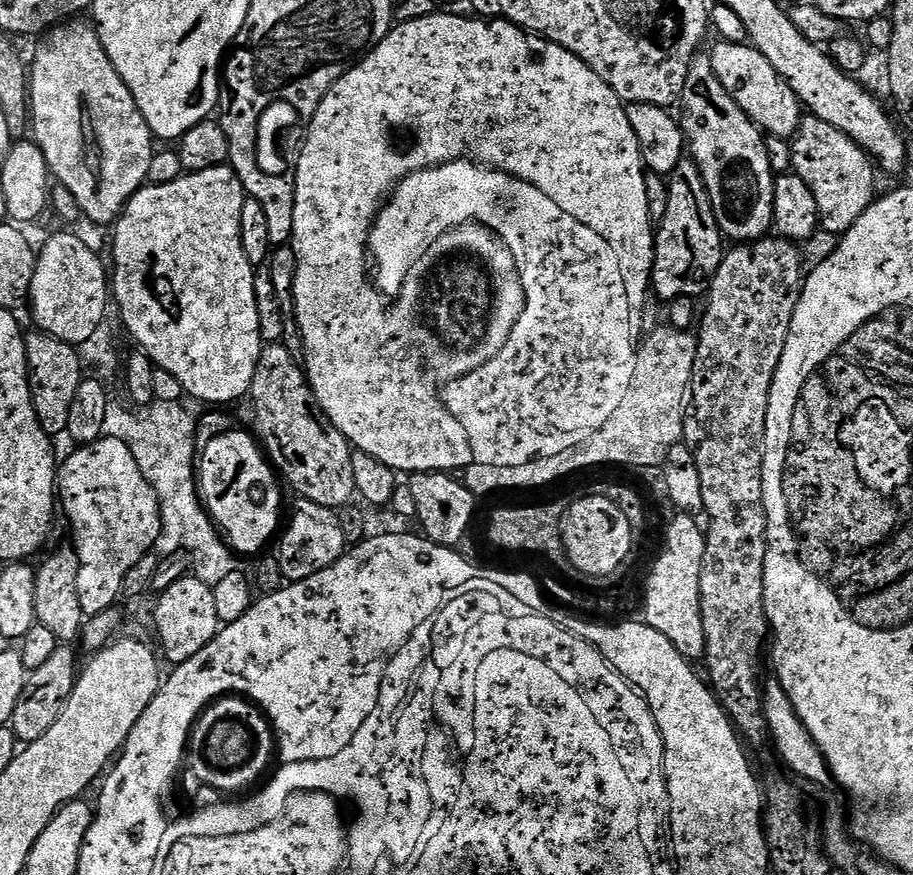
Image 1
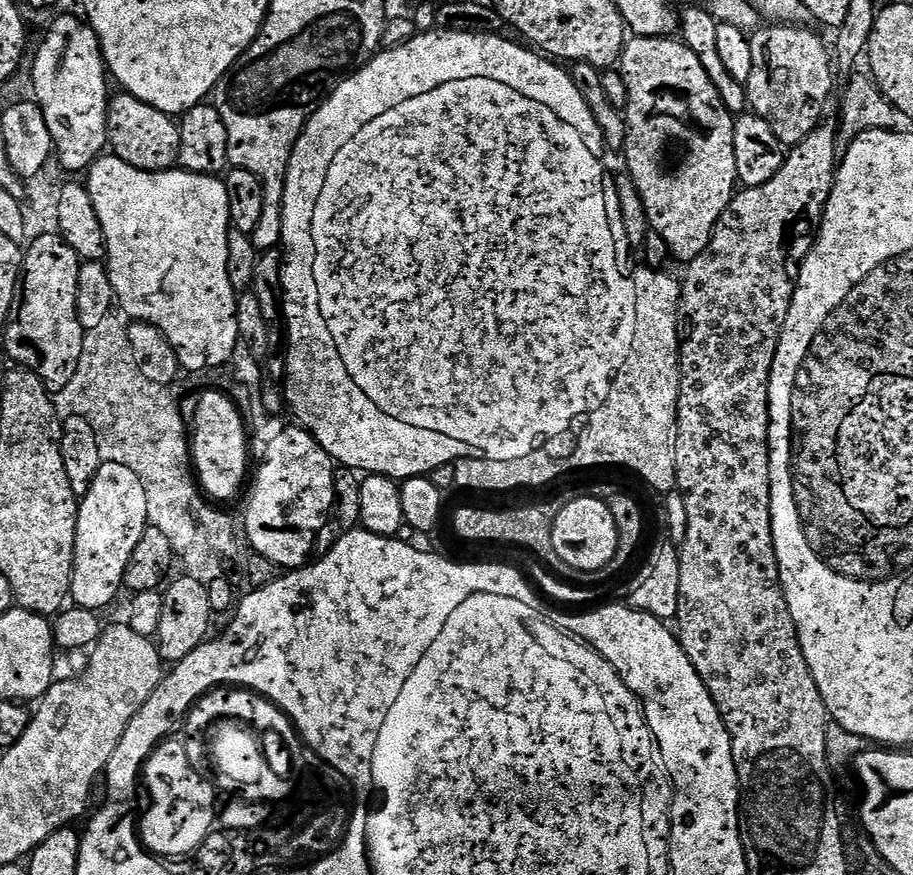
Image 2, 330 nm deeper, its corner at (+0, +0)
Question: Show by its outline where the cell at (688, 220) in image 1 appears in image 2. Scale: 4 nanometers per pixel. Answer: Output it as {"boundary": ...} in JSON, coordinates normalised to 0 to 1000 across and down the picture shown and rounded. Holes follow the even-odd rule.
{"boundary":[[[698,41],[689,45],[683,51],[683,61],[679,63],[677,81],[686,94],[688,104],[688,122],[686,125],[686,136],[688,138],[688,152],[686,153],[686,167],[682,171],[682,182],[688,182],[686,197],[692,201],[694,213],[698,214],[699,222],[702,223],[706,233],[708,245],[713,256],[713,264],[725,267],[729,272],[729,281],[737,294],[740,293],[748,299],[757,299],[767,294],[775,283],[775,278],[780,274],[780,269],[784,265],[784,255],[791,249],[791,245],[800,235],[803,224],[808,218],[808,207],[806,203],[806,181],[804,178],[804,149],[806,137],[789,111],[786,103],[779,94],[779,89],[770,79],[769,71],[760,57],[754,55],[749,48],[740,43],[728,43],[726,41]]]}

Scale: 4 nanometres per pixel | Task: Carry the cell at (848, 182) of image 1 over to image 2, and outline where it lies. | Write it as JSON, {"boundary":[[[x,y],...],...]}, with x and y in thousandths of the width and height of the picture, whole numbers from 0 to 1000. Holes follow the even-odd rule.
{"boundary":[[[837,30],[823,38],[825,83],[817,95],[823,127],[839,139],[861,167],[871,167],[897,146],[911,110],[911,69],[903,46],[885,30]]]}

